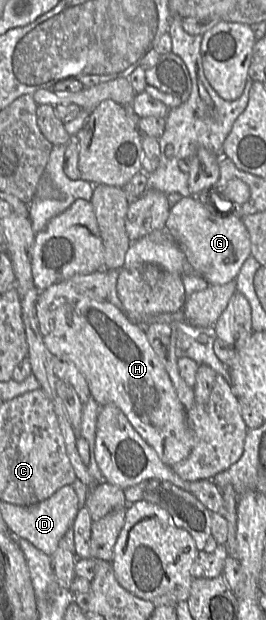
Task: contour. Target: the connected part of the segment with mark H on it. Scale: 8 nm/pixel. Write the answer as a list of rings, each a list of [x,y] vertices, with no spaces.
[[[58,282],[41,291],[36,311],[46,347],[54,356],[64,357],[75,364],[84,375],[91,396],[100,406],[117,406],[167,466],[172,468],[189,455],[193,446],[193,434],[186,423],[187,410],[178,399],[169,375],[149,343],[143,326],[131,320],[123,310],[109,301],[91,298],[68,282]]]

